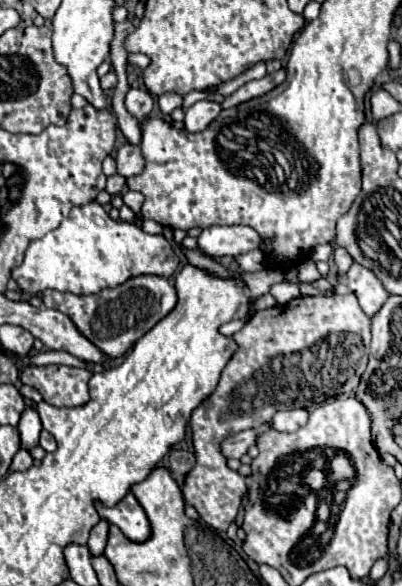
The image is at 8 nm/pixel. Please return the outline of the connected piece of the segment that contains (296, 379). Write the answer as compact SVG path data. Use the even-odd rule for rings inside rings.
M355 294L299 296L287 304L277 304L271 310L255 312L255 316L237 334L233 334L233 338L239 344L239 350L229 360L229 366L223 368L217 390L191 414L189 426L193 430L197 466L185 476L183 482L185 502L201 514L201 520L217 530L225 530L237 518L241 498L247 492L245 478L227 466L227 458L221 454L221 442L231 434L269 422L277 410L309 408L311 404L323 402L325 398L353 392L367 368L371 318L361 310Z

